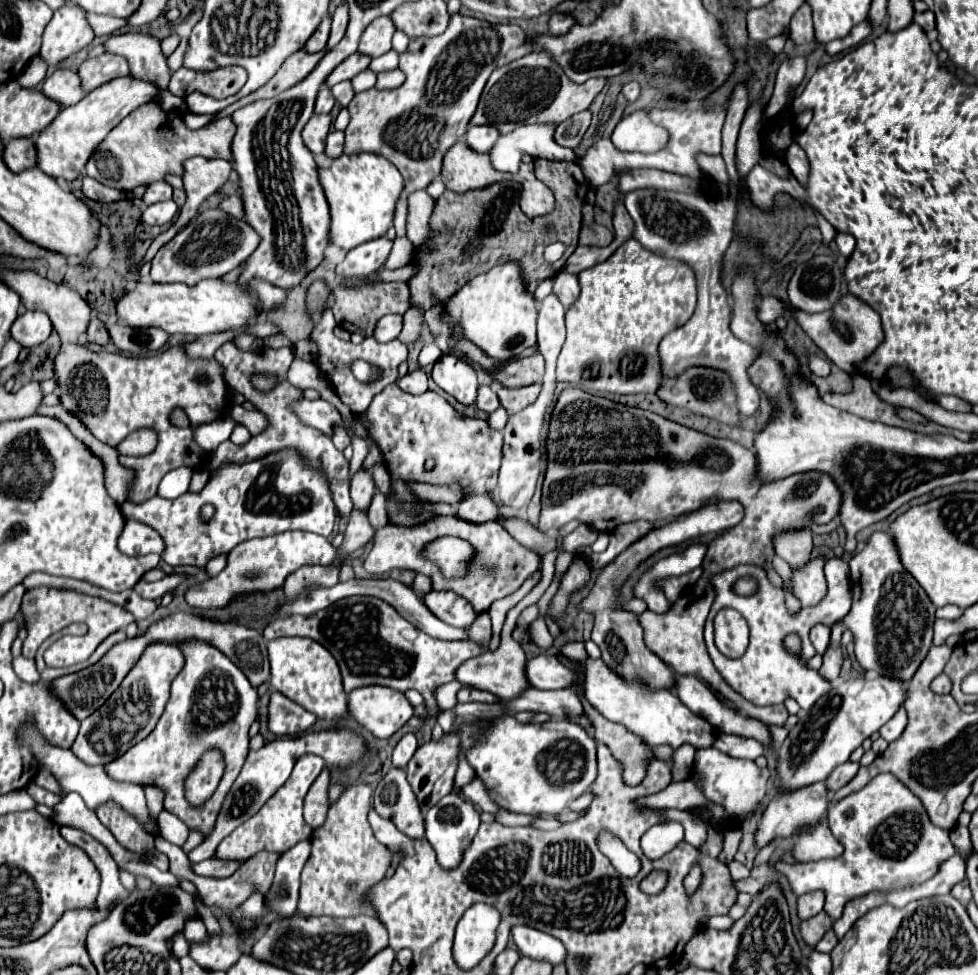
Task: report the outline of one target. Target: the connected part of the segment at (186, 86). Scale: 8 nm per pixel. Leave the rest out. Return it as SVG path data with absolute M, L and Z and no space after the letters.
M228 65L214 71L190 71L188 67L180 67L172 73L170 93L178 97L186 97L192 91L206 93L216 99L224 99L228 95L238 93L246 83L246 71L238 65Z

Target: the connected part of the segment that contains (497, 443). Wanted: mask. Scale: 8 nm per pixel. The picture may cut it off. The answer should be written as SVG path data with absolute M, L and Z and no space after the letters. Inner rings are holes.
M394 383L390 387L384 387L368 405L368 409L364 413L360 413L366 429L370 431L372 439L378 443L384 459L386 459L386 467L390 471L390 479L392 479L392 487L390 493L386 497L386 509L388 509L388 521L392 525L400 525L400 527L412 527L414 523L422 523L422 519L430 519L430 515L436 513L416 513L418 505L424 505L426 501L418 499L418 495L414 495L406 485L410 481L420 481L420 483L430 483L430 485L452 485L458 483L460 487L468 487L472 483L476 483L482 477L492 475L494 471L500 469L500 461L502 461L502 431L494 431L488 427L486 421L480 419L468 419L462 417L444 397L440 397L434 391L426 391L424 395L410 395L400 391ZM428 455L434 455L436 459L436 467L428 473L424 469L424 461Z

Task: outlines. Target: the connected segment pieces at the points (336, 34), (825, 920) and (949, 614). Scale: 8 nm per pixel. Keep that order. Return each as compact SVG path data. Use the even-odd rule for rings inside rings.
M338 5L334 15L332 15L332 31L330 31L330 39L328 39L326 51L332 51L340 43L340 39L344 37L346 25L348 25L348 7L346 5Z
M822 911L806 921L800 923L800 935L804 939L806 945L810 947L816 947L816 943L822 939L822 935L832 927L832 919Z
M946 605L942 609L936 609L936 617L940 617L940 619L960 619L962 609L956 607L956 605Z

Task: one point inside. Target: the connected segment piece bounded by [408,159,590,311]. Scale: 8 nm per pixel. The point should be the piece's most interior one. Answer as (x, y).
(469, 234)

